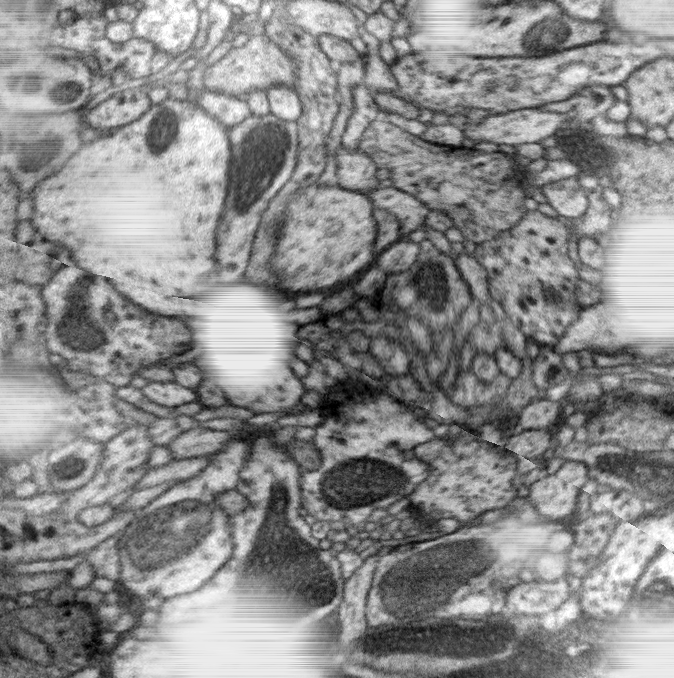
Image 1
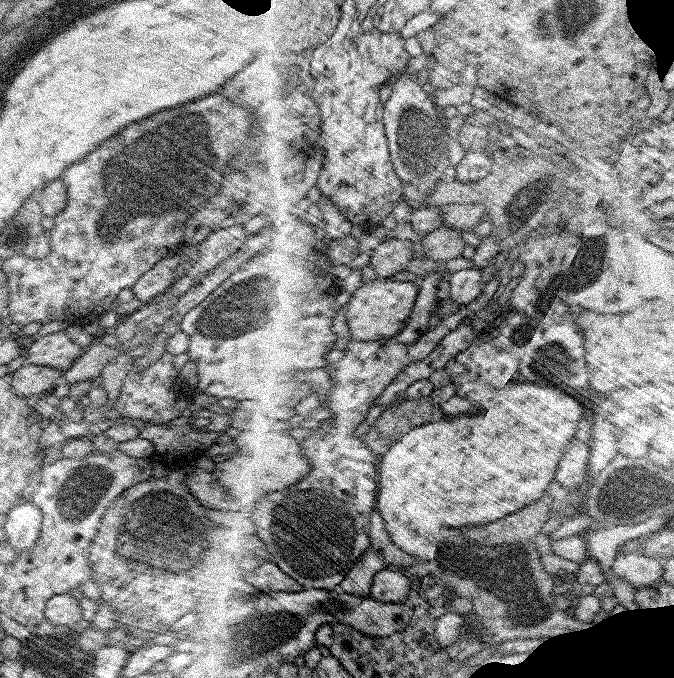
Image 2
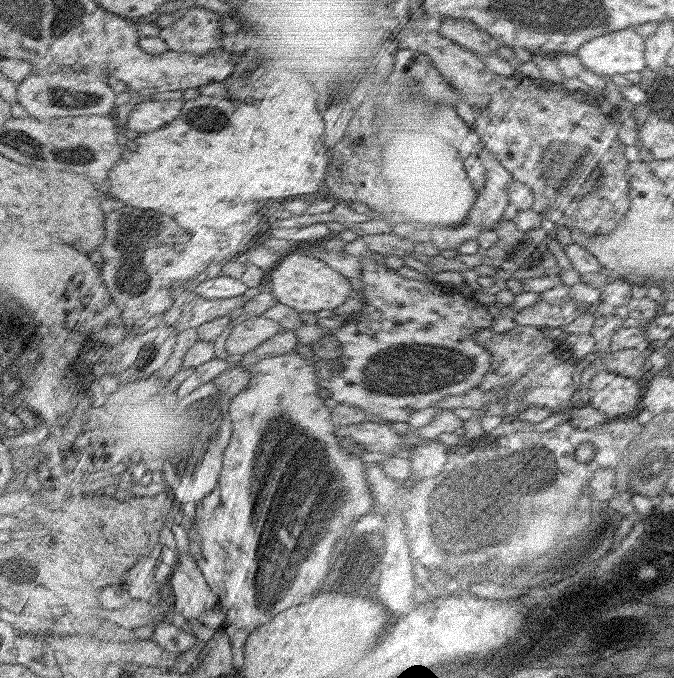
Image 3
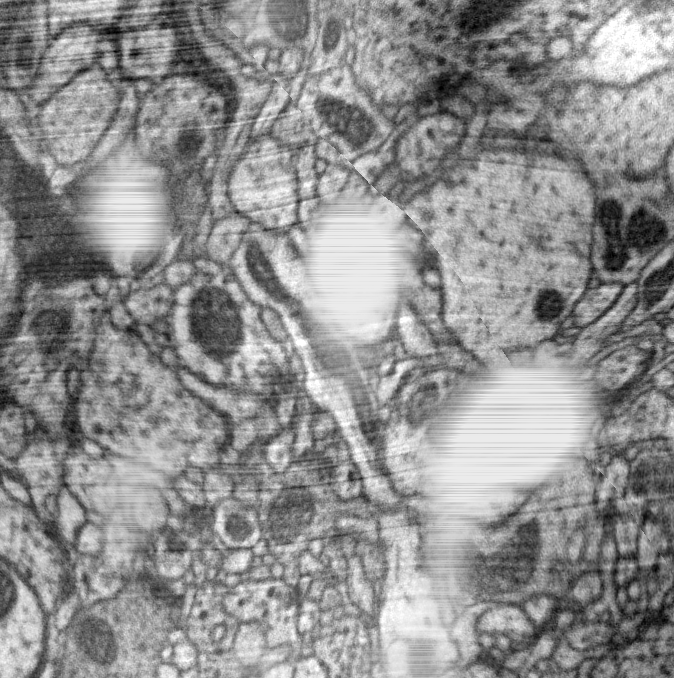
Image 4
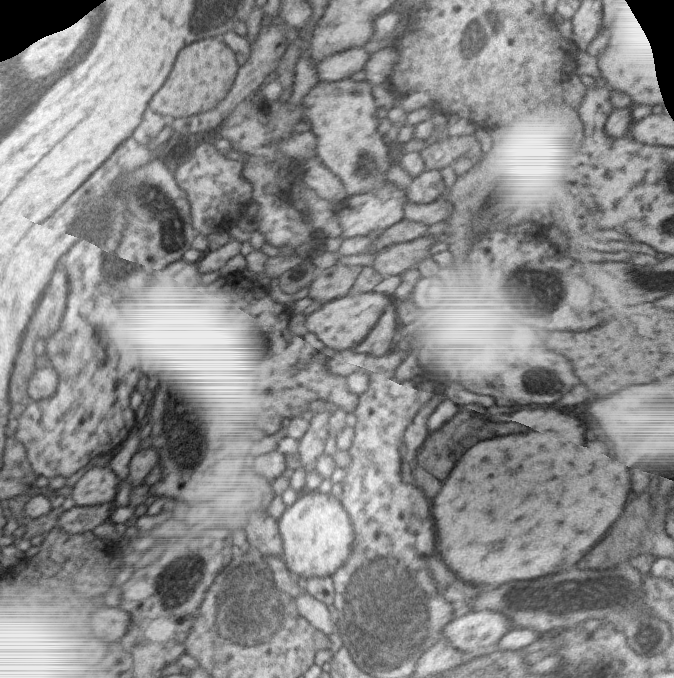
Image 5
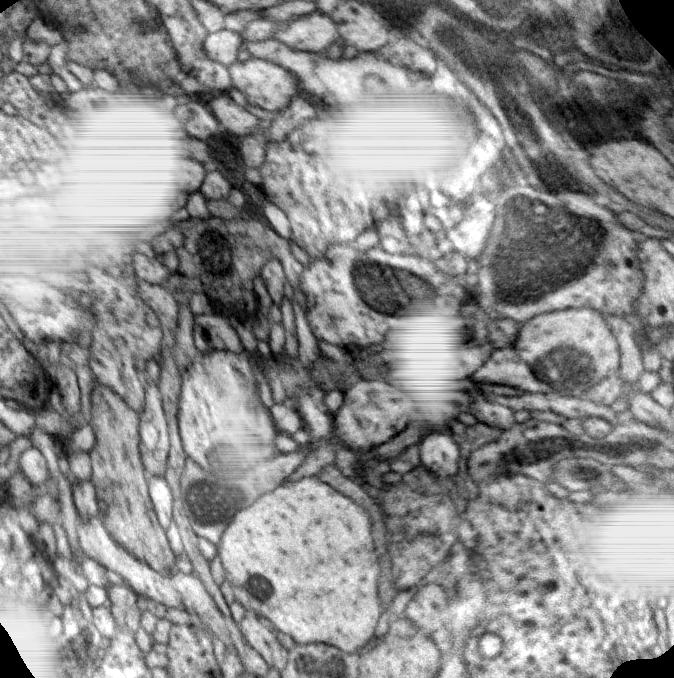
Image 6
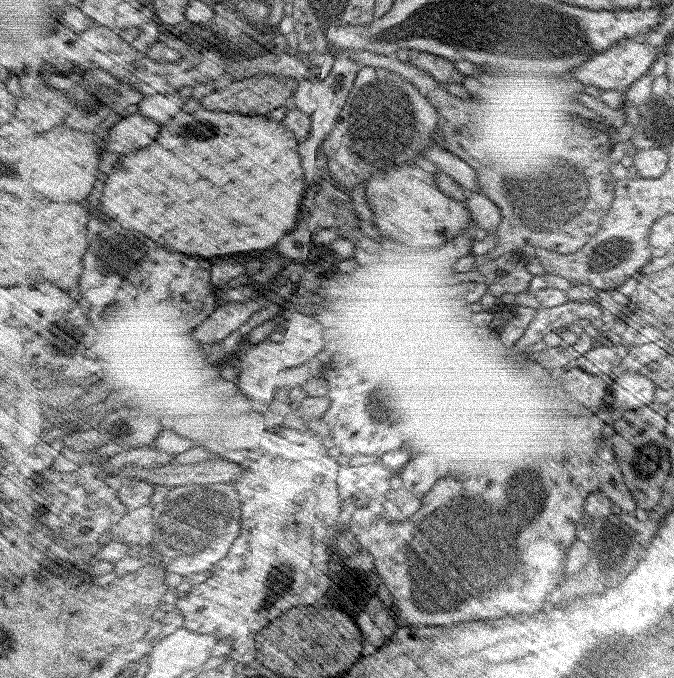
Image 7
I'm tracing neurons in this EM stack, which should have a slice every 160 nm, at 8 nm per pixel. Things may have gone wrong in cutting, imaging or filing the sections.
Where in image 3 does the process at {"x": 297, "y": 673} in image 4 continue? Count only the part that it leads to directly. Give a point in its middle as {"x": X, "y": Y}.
{"x": 661, "y": 138}

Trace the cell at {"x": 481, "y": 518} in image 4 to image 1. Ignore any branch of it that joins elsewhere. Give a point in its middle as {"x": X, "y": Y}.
{"x": 357, "y": 170}

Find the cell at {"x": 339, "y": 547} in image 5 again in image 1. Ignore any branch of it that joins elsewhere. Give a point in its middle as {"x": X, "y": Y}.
{"x": 326, "y": 238}

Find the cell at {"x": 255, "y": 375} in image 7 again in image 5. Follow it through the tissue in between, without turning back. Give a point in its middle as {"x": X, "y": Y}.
{"x": 339, "y": 323}

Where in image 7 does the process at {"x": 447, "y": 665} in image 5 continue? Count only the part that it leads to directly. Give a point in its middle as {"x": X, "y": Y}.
{"x": 330, "y": 98}

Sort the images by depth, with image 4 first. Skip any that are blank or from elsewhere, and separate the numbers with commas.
4, 6, 1, 3, 7, 2, 5

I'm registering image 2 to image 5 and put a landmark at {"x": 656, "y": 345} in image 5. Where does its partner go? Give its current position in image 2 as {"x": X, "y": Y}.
{"x": 664, "y": 339}

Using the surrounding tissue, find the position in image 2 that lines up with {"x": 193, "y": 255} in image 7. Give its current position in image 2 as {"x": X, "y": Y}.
{"x": 474, "y": 408}

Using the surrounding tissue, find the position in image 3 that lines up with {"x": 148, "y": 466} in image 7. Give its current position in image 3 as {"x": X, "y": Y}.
{"x": 168, "y": 380}

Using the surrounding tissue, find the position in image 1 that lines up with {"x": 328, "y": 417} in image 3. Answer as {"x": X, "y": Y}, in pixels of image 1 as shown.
{"x": 313, "y": 531}

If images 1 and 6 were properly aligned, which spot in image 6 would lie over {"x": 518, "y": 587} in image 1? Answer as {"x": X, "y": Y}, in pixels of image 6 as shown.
{"x": 368, "y": 36}

